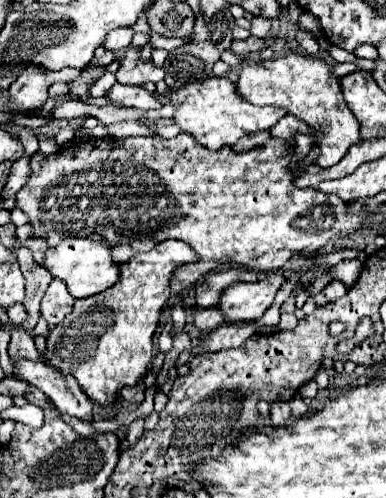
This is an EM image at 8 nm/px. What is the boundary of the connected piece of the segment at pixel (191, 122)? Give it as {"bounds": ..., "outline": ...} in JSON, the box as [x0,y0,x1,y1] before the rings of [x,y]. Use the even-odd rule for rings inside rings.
{"bounds":[168,78,282,150],"outline":[[[206,78],[202,82],[190,82],[178,90],[168,92],[168,100],[178,104],[174,112],[174,124],[180,126],[180,132],[190,134],[200,146],[208,150],[220,150],[224,146],[232,146],[244,134],[256,130],[270,130],[282,116],[282,108],[260,108],[246,104],[246,100],[238,100],[234,94],[234,84],[226,78]]]}

